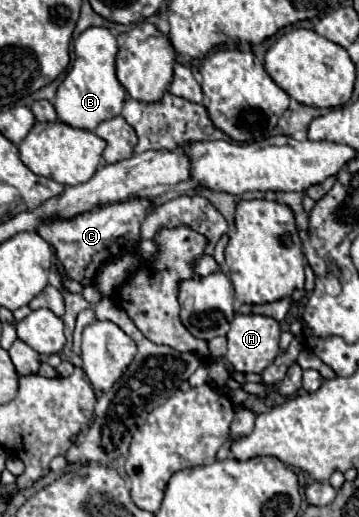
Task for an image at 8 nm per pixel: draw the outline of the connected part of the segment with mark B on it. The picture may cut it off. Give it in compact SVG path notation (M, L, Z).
M88 27L74 41L74 65L54 97L54 107L60 121L72 127L94 131L104 119L120 115L120 109L126 101L126 89L116 77L116 53L118 41L106 27Z

